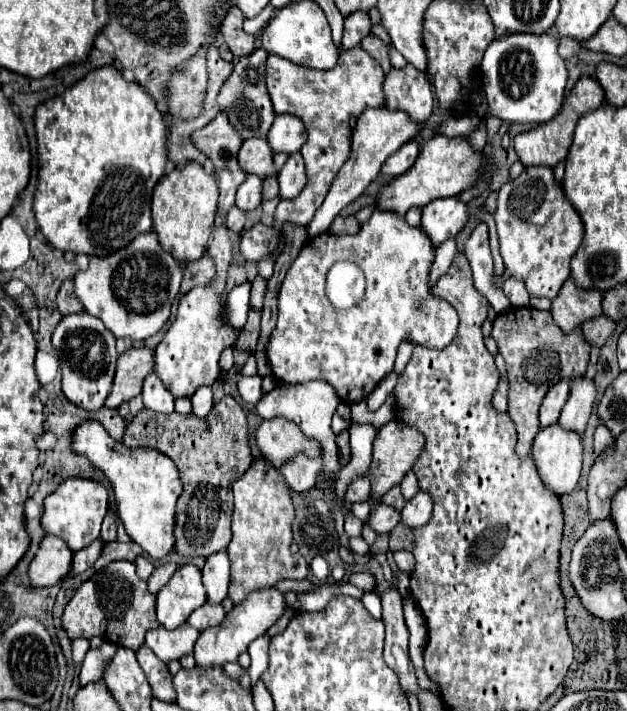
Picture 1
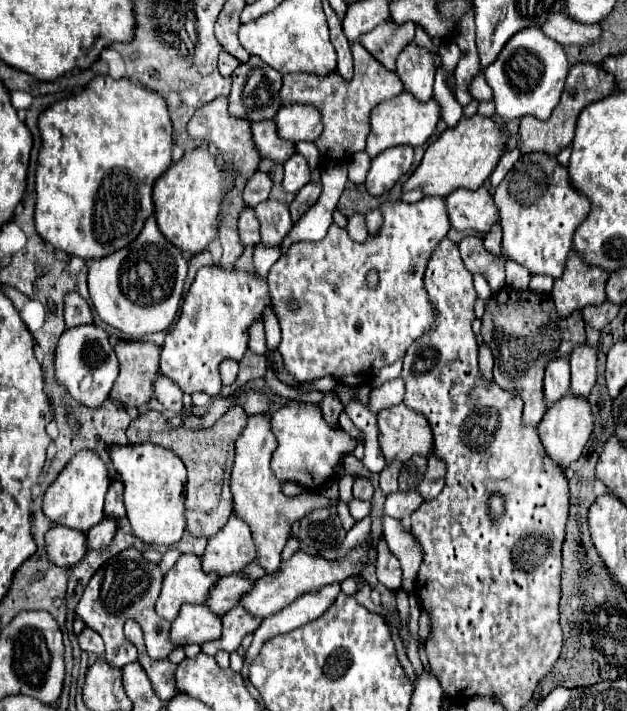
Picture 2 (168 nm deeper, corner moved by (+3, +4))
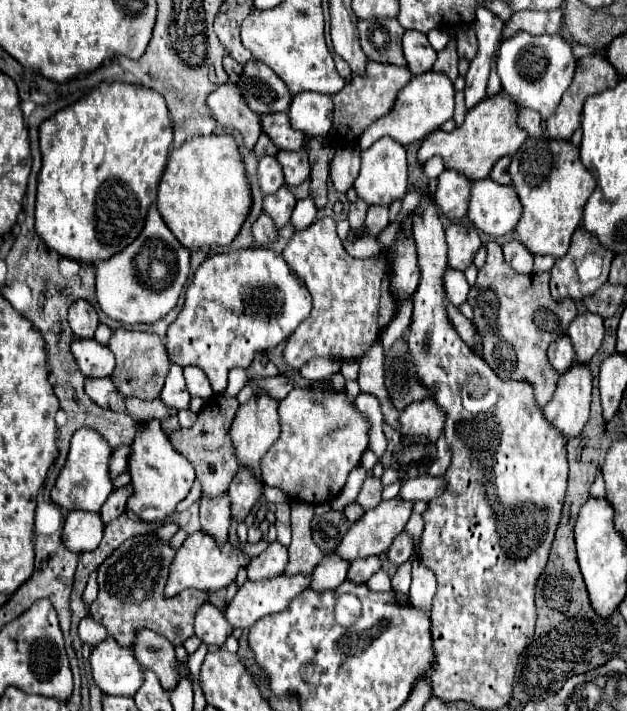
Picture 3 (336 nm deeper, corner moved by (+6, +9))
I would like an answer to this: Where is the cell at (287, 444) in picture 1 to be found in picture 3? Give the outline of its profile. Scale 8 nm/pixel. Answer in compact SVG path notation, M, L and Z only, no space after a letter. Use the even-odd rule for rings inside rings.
M293 389L279 403L279 423L279 439L261 459L263 483L281 489L293 501L311 505L333 501L343 489L347 475L359 467L361 455L369 445L371 425L367 417L347 399L345 389Z

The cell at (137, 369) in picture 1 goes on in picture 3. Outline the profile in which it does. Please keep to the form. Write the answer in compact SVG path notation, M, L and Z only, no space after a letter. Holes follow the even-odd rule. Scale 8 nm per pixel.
M115 329L107 347L113 351L113 355L117 359L115 371L111 375L111 381L117 385L117 389L125 397L157 399L163 389L163 383L165 383L165 373L169 373L169 365L171 365L163 339L157 333Z

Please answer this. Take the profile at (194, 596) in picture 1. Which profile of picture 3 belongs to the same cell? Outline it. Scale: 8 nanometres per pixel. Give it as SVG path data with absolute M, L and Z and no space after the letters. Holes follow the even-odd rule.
M199 531L193 533L185 539L185 543L179 547L171 571L169 571L169 581L165 587L165 597L173 597L177 593L181 593L183 589L199 589L199 591L217 591L223 589L227 585L231 585L239 573L241 567L245 567L249 563L249 555L235 547L229 541L219 543L213 535Z

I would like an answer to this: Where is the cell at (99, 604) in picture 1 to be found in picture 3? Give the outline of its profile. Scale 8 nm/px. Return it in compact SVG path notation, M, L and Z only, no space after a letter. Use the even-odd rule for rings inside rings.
M157 533L127 539L99 565L99 595L91 603L91 617L99 621L121 645L133 645L141 629L151 629L167 637L173 645L183 645L193 635L193 613L207 603L209 593L185 589L177 597L165 597L165 581L175 551Z

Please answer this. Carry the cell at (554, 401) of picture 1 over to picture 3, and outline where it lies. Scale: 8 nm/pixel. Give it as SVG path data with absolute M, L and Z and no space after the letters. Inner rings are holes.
M567 335L549 345L549 361L557 369L557 373L565 373L565 369L573 365L573 343Z

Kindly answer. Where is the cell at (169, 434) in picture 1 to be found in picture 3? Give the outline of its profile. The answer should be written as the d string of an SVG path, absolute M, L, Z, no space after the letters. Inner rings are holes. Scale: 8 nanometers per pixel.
M223 393L221 405L215 399L209 399L203 405L203 409L199 411L199 417L191 429L179 429L177 433L169 435L173 447L193 463L195 473L203 485L203 493L207 493L209 497L215 497L215 495L221 495L223 491L227 491L229 483L233 479L233 473L239 469L239 463L235 459L233 441L229 437L229 427L237 413L237 407L239 407L237 399Z

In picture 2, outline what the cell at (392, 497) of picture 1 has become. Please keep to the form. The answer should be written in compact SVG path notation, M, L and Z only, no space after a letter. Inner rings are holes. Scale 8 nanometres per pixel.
M400 464L386 466L386 468L380 472L380 488L382 488L384 494L398 492L398 474L400 474Z

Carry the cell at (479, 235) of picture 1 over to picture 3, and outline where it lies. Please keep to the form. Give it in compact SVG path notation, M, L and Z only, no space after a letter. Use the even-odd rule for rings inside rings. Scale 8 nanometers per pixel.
M449 225L445 229L447 237L447 265L457 271L465 271L481 247L481 239L475 229L463 225Z

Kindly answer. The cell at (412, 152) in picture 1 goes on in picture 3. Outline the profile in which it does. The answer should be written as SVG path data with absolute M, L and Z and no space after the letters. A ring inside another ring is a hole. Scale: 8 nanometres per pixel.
M381 137L369 149L361 151L361 171L353 183L353 189L359 199L367 205L389 207L393 201L401 201L407 193L407 157L405 147L391 137Z

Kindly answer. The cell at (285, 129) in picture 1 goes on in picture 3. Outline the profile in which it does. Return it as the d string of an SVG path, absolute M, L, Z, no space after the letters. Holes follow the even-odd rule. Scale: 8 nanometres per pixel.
M297 93L289 107L291 125L305 135L327 135L333 125L333 99L325 93Z

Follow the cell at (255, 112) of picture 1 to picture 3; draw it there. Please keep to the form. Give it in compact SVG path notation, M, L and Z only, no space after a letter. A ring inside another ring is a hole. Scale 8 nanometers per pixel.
M259 61L245 65L237 87L241 89L241 95L249 103L251 111L259 115L287 111L289 101L293 99L287 85L273 73L273 69Z

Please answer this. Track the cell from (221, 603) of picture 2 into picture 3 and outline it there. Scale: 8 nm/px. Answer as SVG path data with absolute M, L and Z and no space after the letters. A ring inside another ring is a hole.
M273 541L259 557L255 557L249 563L249 579L261 581L261 579L279 577L285 571L287 563L289 563L287 547L283 547L279 541Z

